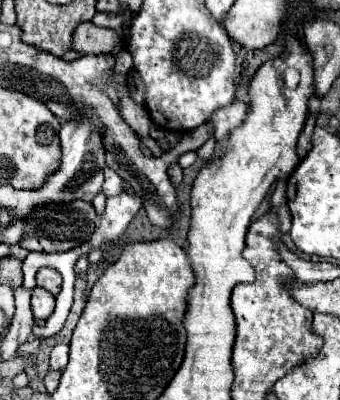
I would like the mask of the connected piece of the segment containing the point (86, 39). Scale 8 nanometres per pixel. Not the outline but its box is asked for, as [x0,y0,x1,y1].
[74,22,120,54]

